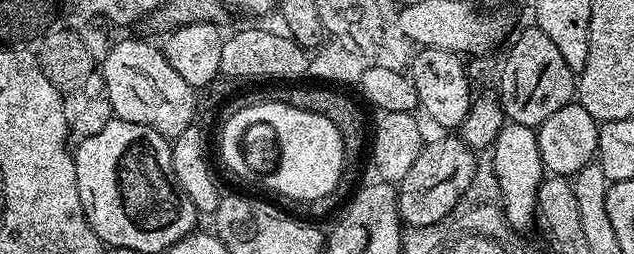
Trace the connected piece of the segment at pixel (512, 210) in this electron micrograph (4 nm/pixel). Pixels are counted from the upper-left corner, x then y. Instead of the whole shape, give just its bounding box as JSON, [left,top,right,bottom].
[494,122,547,232]

